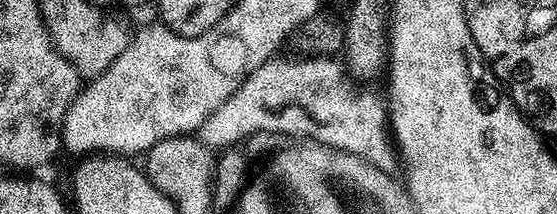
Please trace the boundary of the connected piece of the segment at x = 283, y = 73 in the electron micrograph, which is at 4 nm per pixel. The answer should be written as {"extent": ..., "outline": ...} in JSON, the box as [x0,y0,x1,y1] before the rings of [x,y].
{"extent":[199,57,395,171],"outline":[[[306,57],[301,62],[265,62],[226,100],[219,109],[211,112],[202,123],[199,134],[206,146],[218,148],[233,148],[244,143],[255,134],[283,134],[299,138],[312,138],[314,142],[322,142],[327,147],[336,150],[346,150],[352,154],[360,154],[368,158],[372,166],[380,170],[392,171],[395,166],[395,150],[387,133],[387,110],[373,94],[356,94],[349,85],[350,79],[340,61],[332,57]]]}

